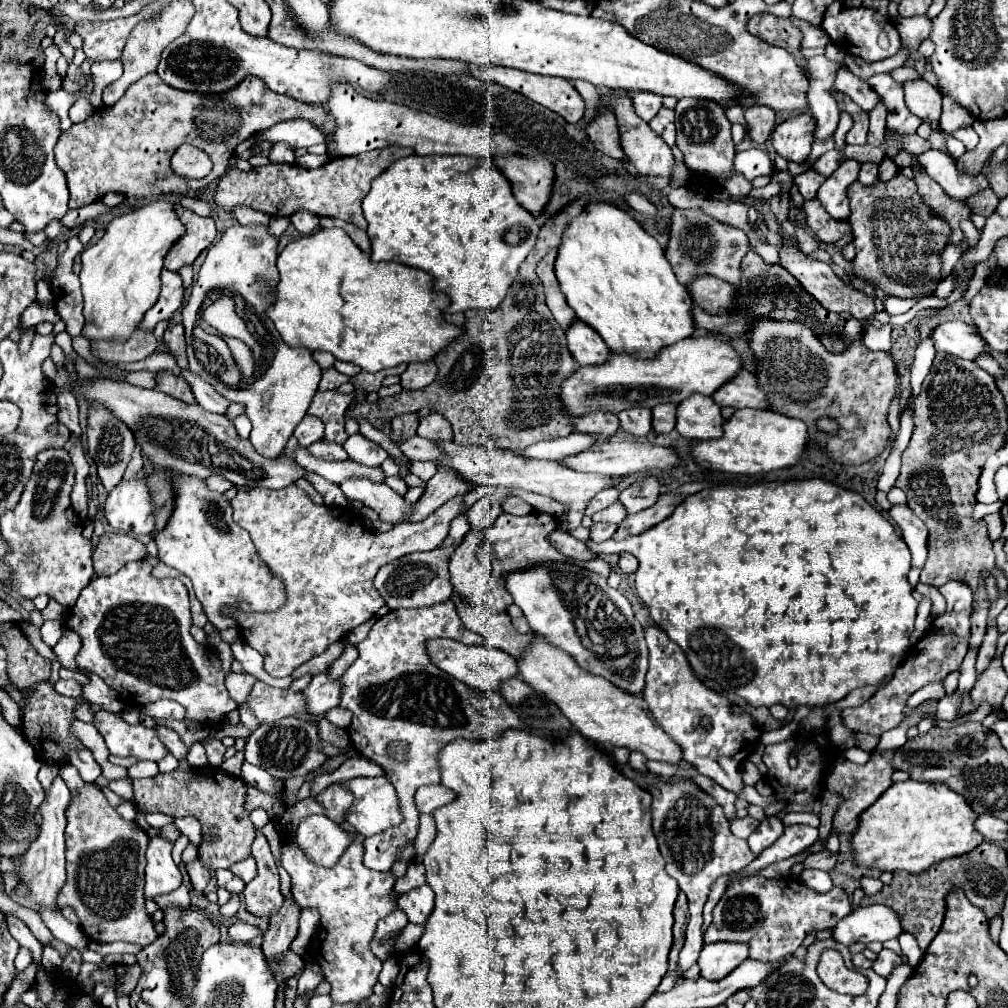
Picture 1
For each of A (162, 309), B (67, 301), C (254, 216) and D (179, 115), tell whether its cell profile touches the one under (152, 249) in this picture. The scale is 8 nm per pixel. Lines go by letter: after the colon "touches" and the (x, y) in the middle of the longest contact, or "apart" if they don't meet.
A: touches (156, 300)
B: touches (83, 304)
C: apart
D: touches (155, 199)

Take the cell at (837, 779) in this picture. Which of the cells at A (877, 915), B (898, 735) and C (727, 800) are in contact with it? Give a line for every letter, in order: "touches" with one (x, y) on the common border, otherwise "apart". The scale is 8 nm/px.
A: apart
B: touches (882, 751)
C: apart

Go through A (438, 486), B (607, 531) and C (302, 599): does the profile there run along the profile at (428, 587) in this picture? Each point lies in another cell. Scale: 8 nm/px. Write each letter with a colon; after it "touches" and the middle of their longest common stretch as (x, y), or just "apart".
A: apart
B: apart
C: touches (393, 561)

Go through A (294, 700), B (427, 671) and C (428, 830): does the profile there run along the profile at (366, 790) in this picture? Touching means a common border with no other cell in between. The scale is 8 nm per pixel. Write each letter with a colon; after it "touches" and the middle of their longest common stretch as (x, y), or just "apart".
A: apart
B: touches (397, 808)
C: apart

